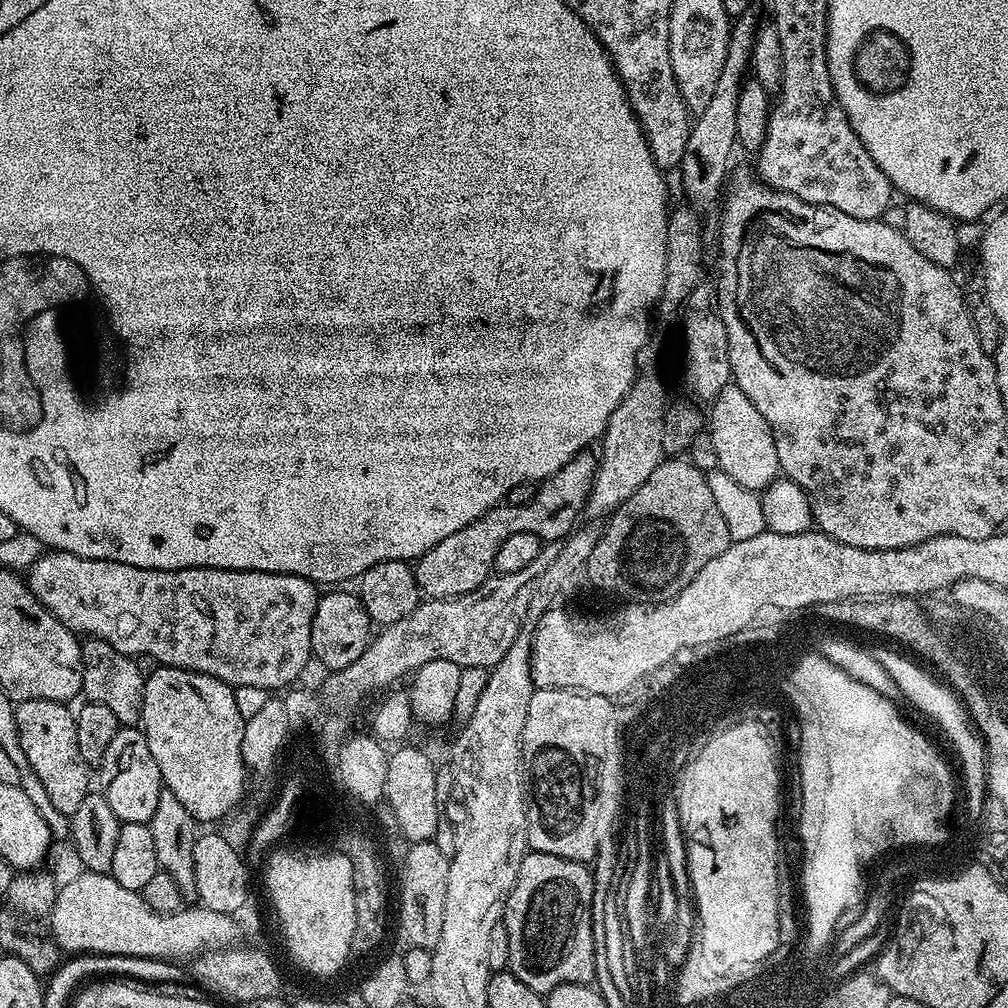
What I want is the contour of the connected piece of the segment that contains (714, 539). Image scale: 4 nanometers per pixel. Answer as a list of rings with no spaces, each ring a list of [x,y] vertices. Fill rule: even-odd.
[[[684,458],[661,460],[654,474],[650,474],[650,478],[630,494],[628,501],[607,517],[606,523],[608,525],[602,528],[594,546],[594,554],[590,554],[587,583],[612,596],[621,596],[621,601],[639,602],[645,606],[672,600],[683,588],[690,586],[698,570],[702,570],[710,558],[718,558],[718,554],[733,543],[726,521],[710,494],[707,475]]]

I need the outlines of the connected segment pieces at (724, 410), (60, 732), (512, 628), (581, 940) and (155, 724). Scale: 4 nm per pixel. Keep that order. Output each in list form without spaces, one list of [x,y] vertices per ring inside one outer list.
[[[733,382],[718,393],[710,408],[712,417],[707,417],[706,428],[711,432],[714,447],[718,450],[719,471],[730,474],[734,482],[757,494],[772,487],[781,475],[778,450],[766,418],[758,414],[758,406],[754,406],[754,402],[750,402],[750,398],[746,398],[746,394],[742,394]]]
[[[21,700],[15,705],[22,750],[26,750],[26,758],[30,758],[30,766],[34,766],[34,773],[42,782],[54,809],[71,818],[82,798],[89,794],[90,766],[78,750],[76,717],[73,709],[68,708],[71,707],[59,700]]]
[[[548,542],[541,547],[538,558],[526,566],[526,570],[518,570],[514,574],[501,572],[488,577],[482,586],[470,590],[461,596],[451,596],[448,600],[425,599],[410,614],[404,618],[404,642],[406,642],[406,654],[408,656],[420,656],[420,668],[426,666],[426,662],[434,662],[438,658],[446,658],[446,662],[454,662],[460,668],[486,668],[491,670],[502,658],[506,656],[506,650],[518,638],[518,634],[525,627],[528,620],[528,607],[530,606],[530,594],[534,590],[534,582],[554,562],[559,547],[555,543]]]
[[[529,851],[522,858],[518,866],[518,878],[508,895],[508,901],[504,907],[502,923],[506,926],[506,938],[510,938],[510,958],[508,959],[508,968],[512,975],[517,976],[530,990],[547,994],[555,990],[559,984],[592,984],[596,976],[596,964],[598,968],[598,932],[592,929],[592,903],[596,900],[596,884],[592,881],[591,867],[588,864],[579,864],[566,858],[558,858],[554,854],[545,852]]]
[[[158,666],[154,670],[154,674],[147,676],[144,681],[144,701],[142,702],[140,724],[142,725],[146,742],[150,746],[150,754],[154,754],[154,762],[158,762],[158,770],[160,771],[163,787],[170,794],[174,794],[174,798],[178,798],[178,802],[182,802],[182,806],[186,806],[186,810],[190,810],[190,814],[198,822],[204,822],[204,820],[223,821],[224,817],[229,815],[239,805],[236,803],[239,802],[240,795],[244,792],[244,775],[246,775],[244,759],[242,758],[244,721],[244,715],[238,710],[238,702],[232,685],[222,682],[218,678],[207,676],[201,672],[187,672],[184,668]]]

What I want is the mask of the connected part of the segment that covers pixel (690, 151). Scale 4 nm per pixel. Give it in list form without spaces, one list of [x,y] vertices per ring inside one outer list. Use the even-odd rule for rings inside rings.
[[[745,14],[731,25],[731,36],[729,38],[729,50],[726,54],[725,65],[718,79],[718,86],[711,95],[710,102],[706,108],[695,117],[692,129],[686,142],[686,150],[682,154],[678,165],[680,180],[684,183],[685,201],[691,202],[701,217],[717,211],[722,200],[722,189],[730,176],[728,159],[732,156],[732,148],[736,143],[736,120],[738,115],[738,94],[740,85],[746,79],[746,73],[750,68],[752,59],[752,47],[756,44],[756,33],[758,31],[758,20],[752,14]]]

